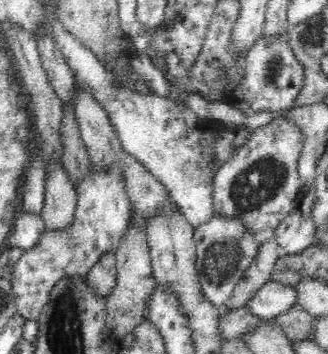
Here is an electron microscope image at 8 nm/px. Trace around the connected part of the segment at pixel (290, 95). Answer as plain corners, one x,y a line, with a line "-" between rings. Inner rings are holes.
289,24
284,35
278,38
264,38
247,52
246,67
238,89
232,91
230,103
236,110
246,116
254,116
259,112
278,114
290,110
303,89
305,72
304,66
288,42
288,32
292,29

